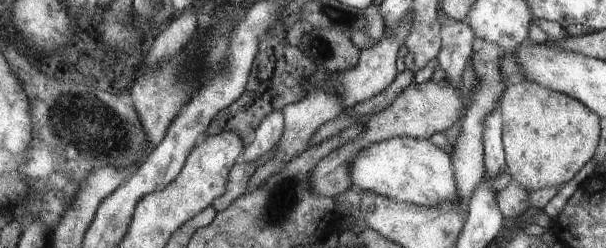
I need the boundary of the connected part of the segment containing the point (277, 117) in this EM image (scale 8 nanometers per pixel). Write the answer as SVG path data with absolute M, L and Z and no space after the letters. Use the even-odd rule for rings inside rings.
M274 110L269 113L256 128L254 141L243 149L240 160L253 162L270 150L275 149L283 140L285 129L286 121L283 111Z

